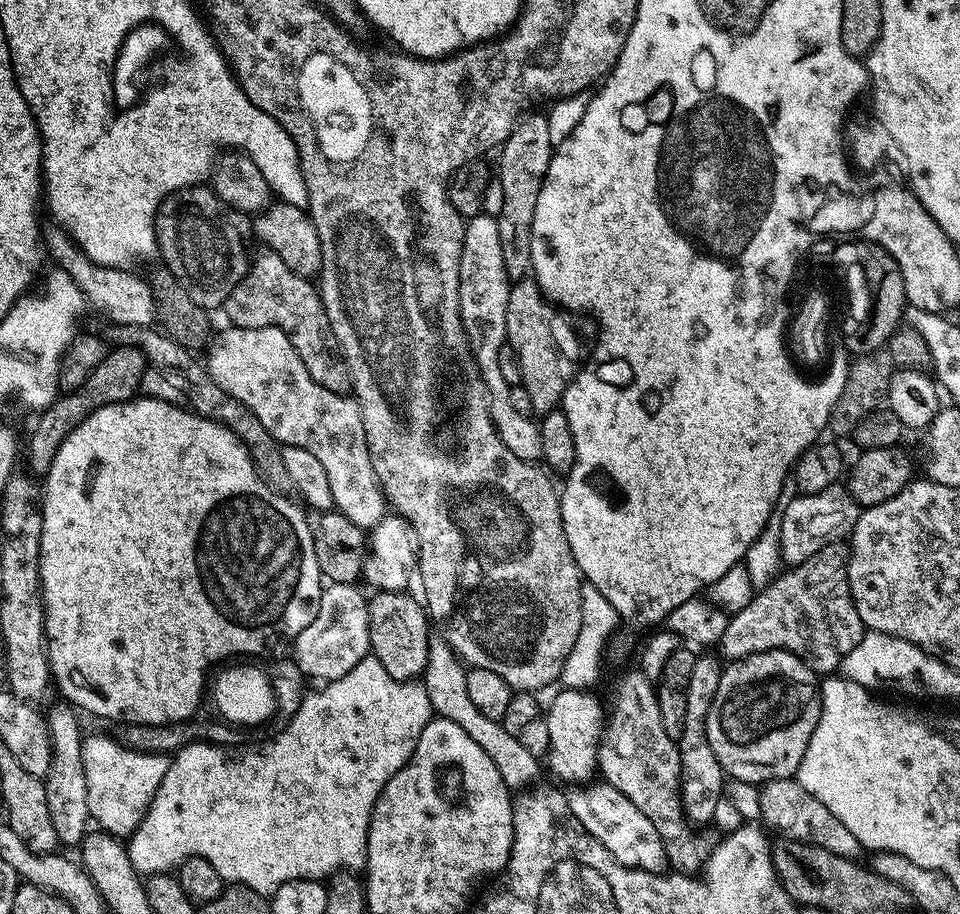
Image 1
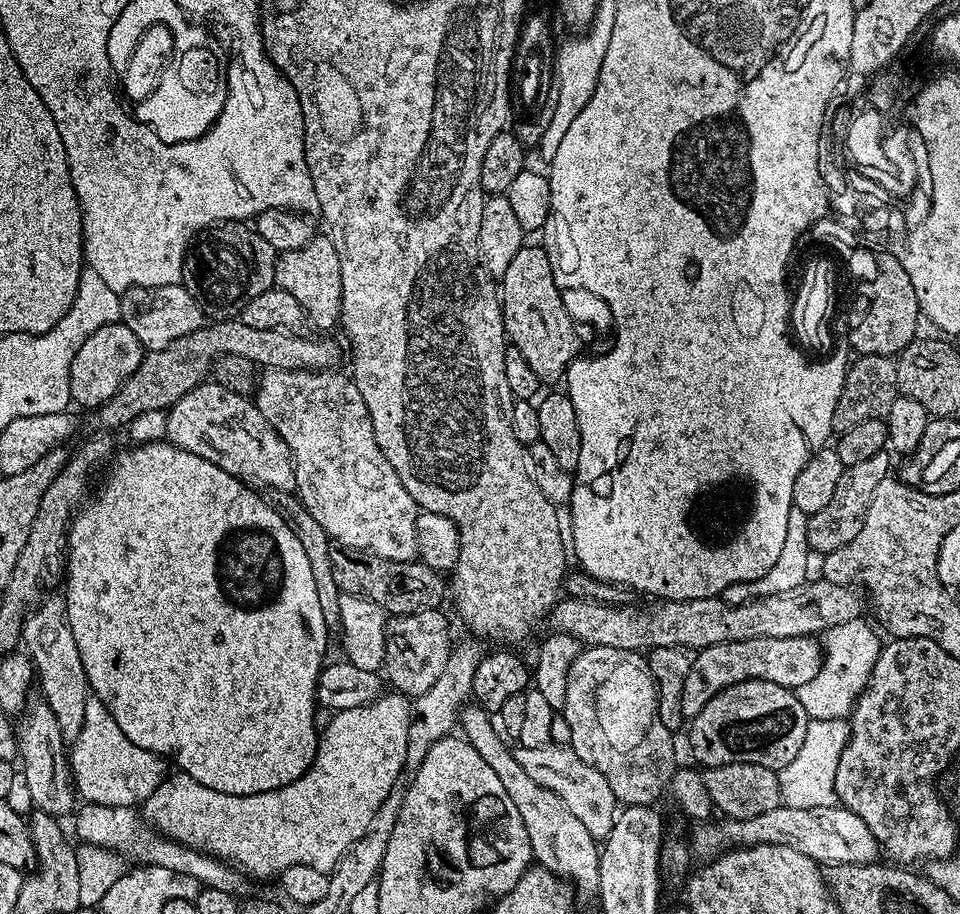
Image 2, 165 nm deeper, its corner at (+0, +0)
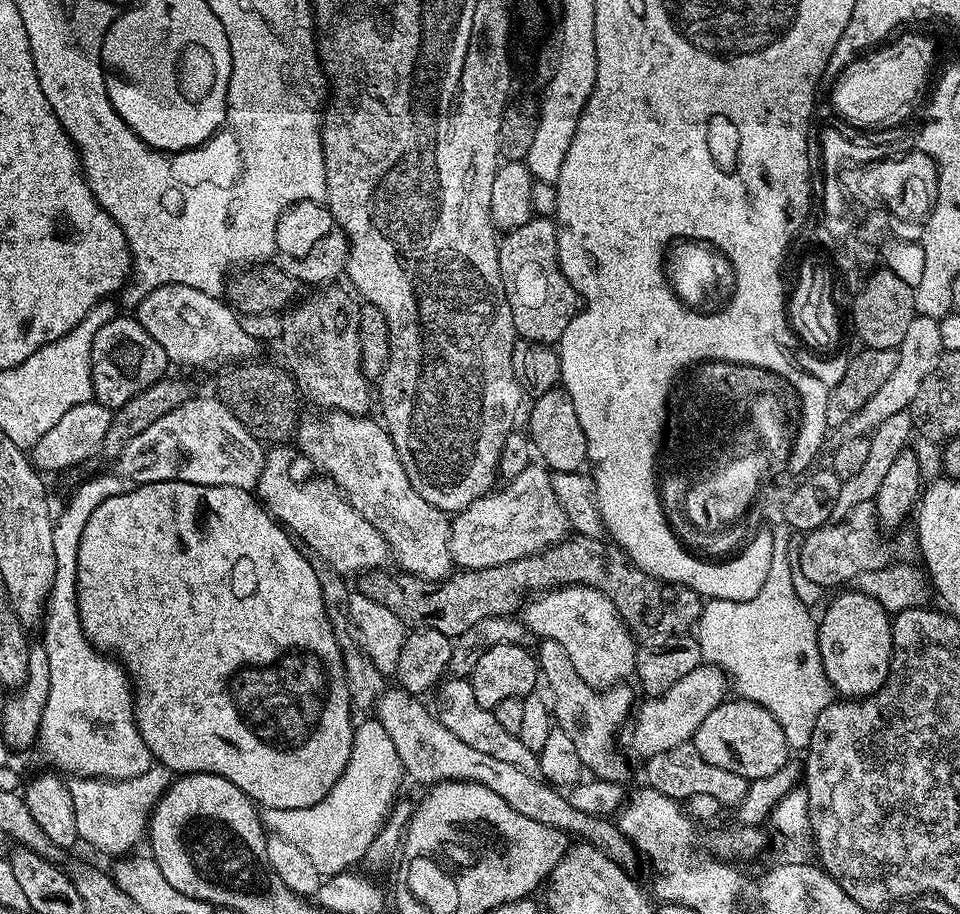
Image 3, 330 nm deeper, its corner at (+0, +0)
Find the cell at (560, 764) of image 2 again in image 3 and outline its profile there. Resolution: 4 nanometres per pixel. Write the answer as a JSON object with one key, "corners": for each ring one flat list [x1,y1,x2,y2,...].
{"corners":[[445,679,439,685,439,692,440,712,438,711,438,719,442,722,442,726,446,726,446,730,450,730,450,734,462,738,462,742,466,742,466,746,471,746,473,750,478,750,481,754,490,754,490,758,498,758,510,766,518,766,518,770,526,770,526,774,536,776,539,773,537,753,522,746,519,736,510,734,510,730,504,729,498,722,493,709,478,706,478,698,474,698,471,679]]}

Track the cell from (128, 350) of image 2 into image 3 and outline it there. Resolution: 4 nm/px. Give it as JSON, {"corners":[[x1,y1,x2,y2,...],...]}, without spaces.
{"corners":[[118,314,110,322,106,322,94,334,92,343,92,394,98,404,104,404,113,410,122,407,130,398,137,396,142,390,149,388,154,382,165,379,164,372,170,368,170,361,166,350,146,334,146,330,131,315]]}

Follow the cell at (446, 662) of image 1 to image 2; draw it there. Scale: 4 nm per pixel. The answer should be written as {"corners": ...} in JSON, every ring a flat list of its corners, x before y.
{"corners":[[475,702,469,703,460,710,458,728,463,739,468,740,470,746,474,746,474,750,478,750,479,756,490,766,490,770,494,770,494,774,506,789,506,795,513,800,515,808,518,809,518,814,522,814,526,834,530,834,533,861,561,878,577,880,591,890,598,889,601,853,598,842,590,834,590,830,586,830,586,826,582,826,582,822,574,818,574,814,570,814,566,802,562,802,562,798,558,798,554,790,538,786,538,782,534,782,534,778,530,778,530,774,522,770,515,751,504,745,505,737,498,731,490,713]]}

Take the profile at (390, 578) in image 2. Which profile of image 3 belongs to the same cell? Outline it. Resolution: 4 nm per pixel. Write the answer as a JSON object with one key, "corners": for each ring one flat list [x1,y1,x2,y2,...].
{"corners":[[575,534,569,535,561,544,545,548,538,556,518,558,493,568,464,570,446,580,427,580,403,570,388,571,363,573,359,577,358,590,366,594,366,598,382,602,382,606,391,610,409,629,429,628,453,638,461,636,487,616,519,613,529,594,562,588,566,584,590,586,606,594,606,598,614,602,626,627,641,641,649,640,651,636,691,633,699,625,700,612,705,606,705,601,694,590,660,580,639,568,611,539]]}

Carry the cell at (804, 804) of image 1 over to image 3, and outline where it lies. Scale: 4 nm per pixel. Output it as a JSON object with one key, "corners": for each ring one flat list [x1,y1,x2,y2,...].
{"corners":[[691,743,674,746,674,750,662,750,662,754,647,757,644,776,647,787,666,794,672,800,687,802,691,796,705,796,716,804,725,804,735,809,746,798,749,781,742,774,733,774,731,770,722,770,722,766,710,766,706,758,696,753]]}

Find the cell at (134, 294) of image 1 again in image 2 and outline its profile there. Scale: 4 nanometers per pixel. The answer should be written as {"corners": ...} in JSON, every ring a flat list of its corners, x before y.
{"corners":[[183,283,153,288,129,288,120,298,120,319,130,326,138,342,148,352,166,350,170,342,178,342,186,334,204,327,206,317,199,302,191,296]]}

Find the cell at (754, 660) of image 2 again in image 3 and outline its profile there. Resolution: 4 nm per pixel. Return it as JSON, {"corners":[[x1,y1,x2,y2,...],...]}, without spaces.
{"corners":[[702,662,686,678,674,682,670,690,660,696,645,699,644,705,635,713,631,721,632,733,628,736,628,748,636,756,647,758,654,754,662,754,662,750,674,750,674,746,689,743,693,734,702,726,702,721,710,715,719,704,724,703,730,692,730,681,723,670,715,664]]}

